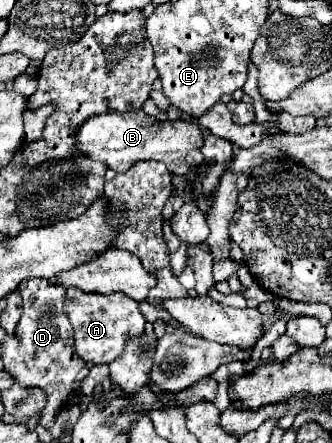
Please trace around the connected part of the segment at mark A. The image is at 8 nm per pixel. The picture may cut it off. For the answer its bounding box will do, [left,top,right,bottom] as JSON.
[64,287,146,363]

